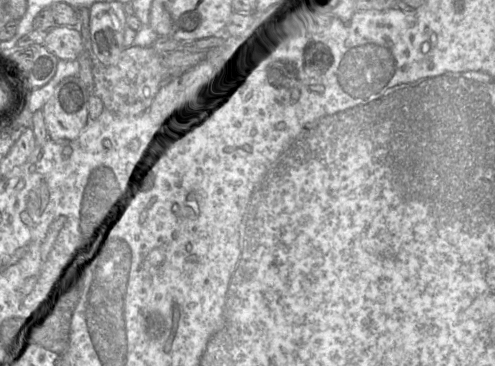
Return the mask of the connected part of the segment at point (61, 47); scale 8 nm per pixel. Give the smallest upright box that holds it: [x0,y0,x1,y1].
[44,25,84,60]

